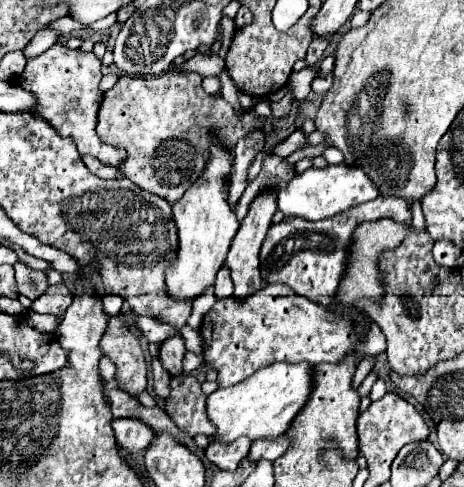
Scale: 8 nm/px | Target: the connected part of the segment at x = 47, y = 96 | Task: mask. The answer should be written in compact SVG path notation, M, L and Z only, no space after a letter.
M54 44L52 48L48 48L48 52L28 60L24 74L18 82L22 88L36 94L36 98L38 98L36 112L46 122L50 122L60 136L72 138L80 156L90 154L106 164L118 166L120 160L124 160L126 152L104 144L96 136L96 130L94 130L98 106L102 100L102 94L98 92L98 82L102 78L100 68L102 68L102 64L94 54L82 54L78 50L70 50L62 44Z

